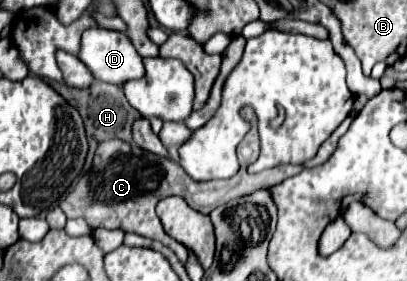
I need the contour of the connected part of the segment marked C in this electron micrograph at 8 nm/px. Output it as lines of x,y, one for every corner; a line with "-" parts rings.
111,139
111,141
99,145
99,149
95,153
93,169
87,175
79,177
75,191
71,191
65,197
65,201
59,203
59,207
63,209
67,219
85,217
87,223
95,229
97,227
121,229
125,233
137,233
141,237
161,241
185,265
187,259
189,259
189,251
177,241
167,241
167,233
165,233
165,229
163,229
163,225
161,225
161,221
155,213
155,205
161,199
171,197
171,195
179,195
187,203
199,203
201,213
209,213
215,207
235,199
239,195
247,195
249,191
265,189
265,187
271,187
275,183
281,183
283,179
293,177
293,175
301,173
303,169
305,169
303,165
279,165
279,167
267,169
259,175
249,175
247,171
239,171
239,175
235,175
233,179
197,183
175,161
163,159
159,155
151,155
151,153
143,151
141,147
137,147
137,145
123,143
119,139
115,139
115,141

